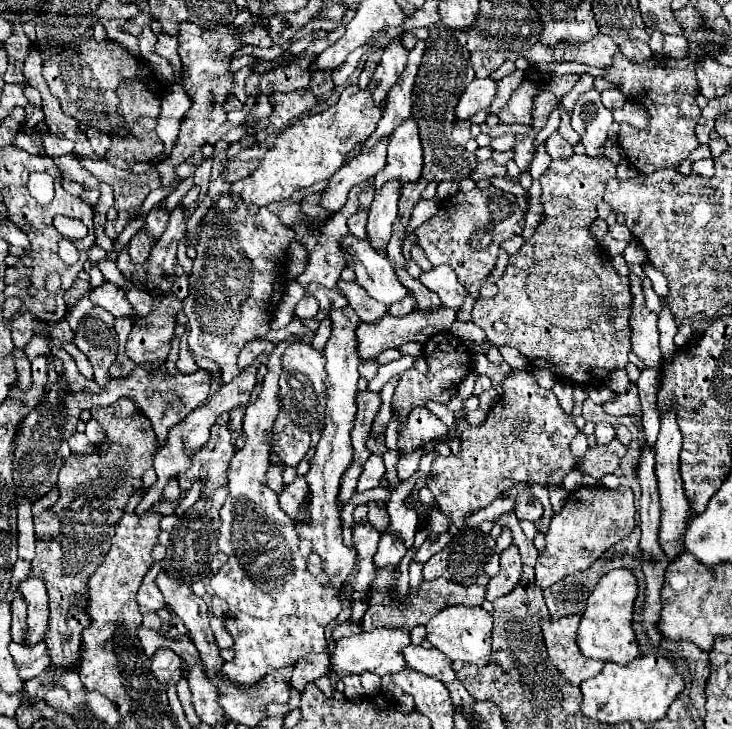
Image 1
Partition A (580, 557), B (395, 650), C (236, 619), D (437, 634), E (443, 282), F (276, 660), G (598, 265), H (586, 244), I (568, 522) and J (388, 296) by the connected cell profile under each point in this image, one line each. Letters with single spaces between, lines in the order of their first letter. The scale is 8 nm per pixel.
A I
B
C F
D
E
G H
J

